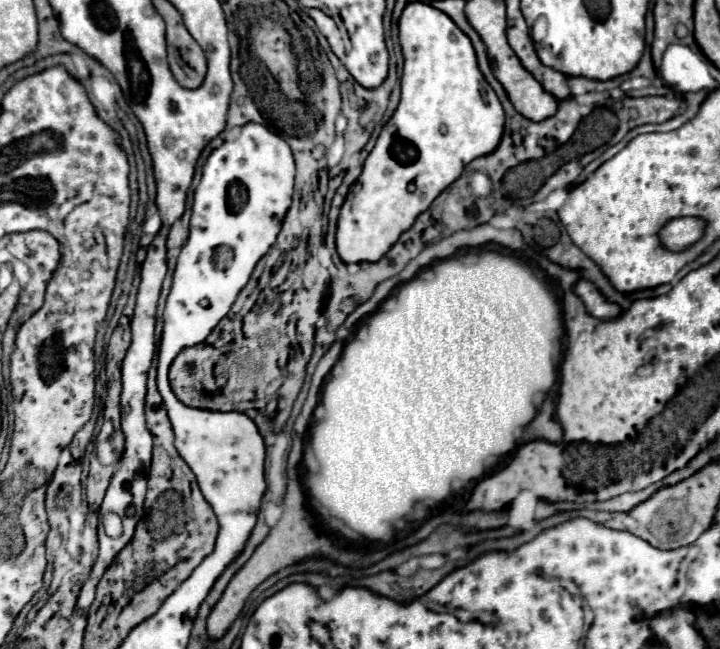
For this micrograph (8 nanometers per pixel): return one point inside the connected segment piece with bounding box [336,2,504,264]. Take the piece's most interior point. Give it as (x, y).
(448, 115)

